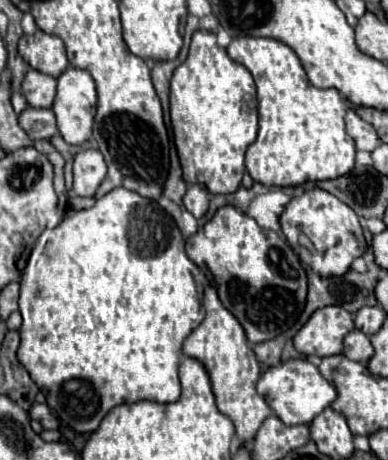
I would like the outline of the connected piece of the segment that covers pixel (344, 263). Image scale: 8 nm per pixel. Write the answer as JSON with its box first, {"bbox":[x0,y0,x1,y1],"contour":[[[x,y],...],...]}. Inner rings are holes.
{"bbox":[281,187,367,277],"contour":[[[319,187],[305,191],[301,197],[291,199],[291,203],[285,207],[281,215],[281,231],[293,245],[293,249],[299,253],[299,257],[321,277],[345,275],[351,269],[353,259],[361,257],[367,251],[363,227],[359,225],[359,217],[355,215],[355,211],[347,207],[343,201],[339,201],[335,195]],[[299,233],[305,233],[313,241],[313,245],[317,247],[317,255],[311,255],[309,251],[301,249],[301,245],[297,243]]]}

